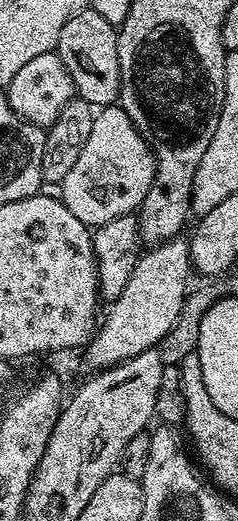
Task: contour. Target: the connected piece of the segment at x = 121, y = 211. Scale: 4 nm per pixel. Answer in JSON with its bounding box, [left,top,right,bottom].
[60,105,154,229]

